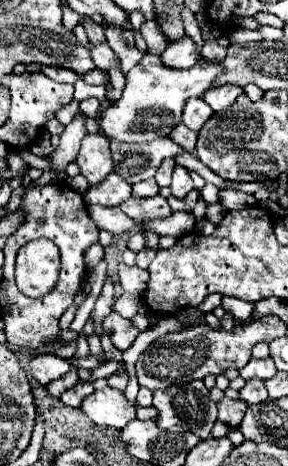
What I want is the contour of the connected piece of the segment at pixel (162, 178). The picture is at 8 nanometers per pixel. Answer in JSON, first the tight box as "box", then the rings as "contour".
{"box":[156,160,176,186],"contour":[[[164,160],[164,164],[160,164],[160,168],[158,168],[158,172],[156,172],[156,182],[158,182],[158,186],[170,186],[170,176],[172,176],[174,166],[176,166],[174,160]]]}

